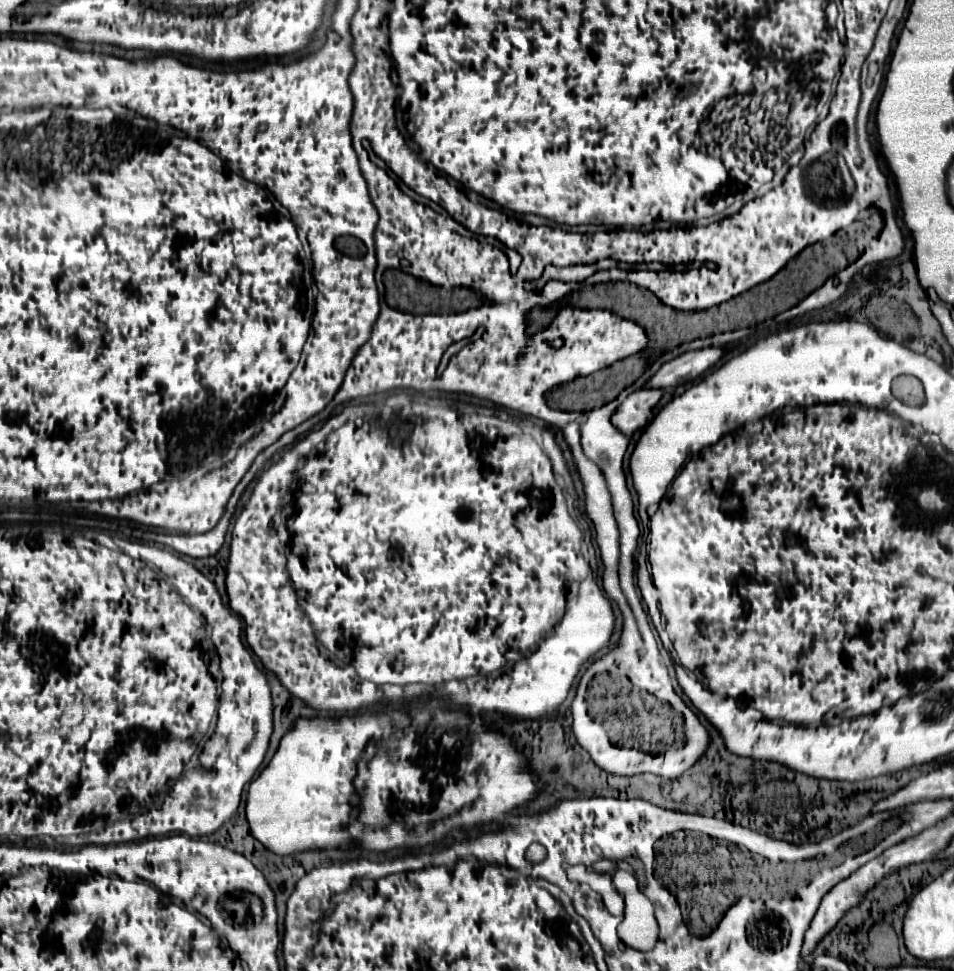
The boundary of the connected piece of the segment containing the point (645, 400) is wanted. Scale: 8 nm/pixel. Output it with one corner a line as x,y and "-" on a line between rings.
638,389
630,393
612,415
612,425
620,429
626,437
632,437
636,431
646,427
652,409
658,405
662,395
662,389

